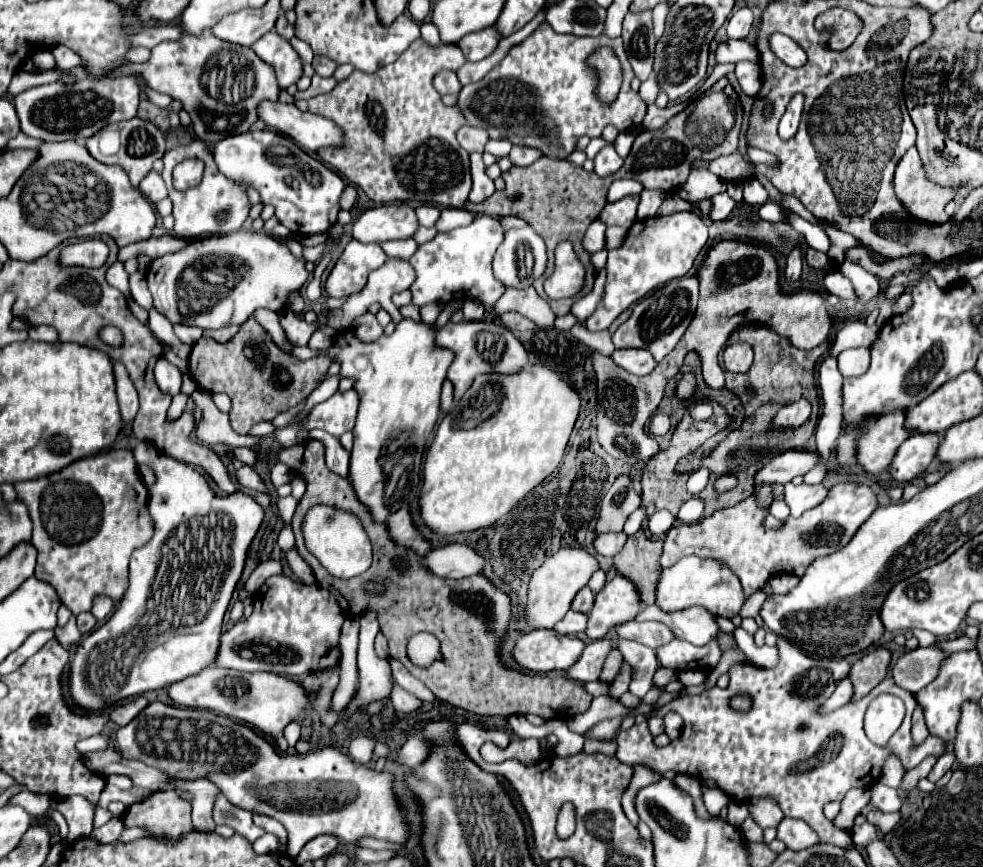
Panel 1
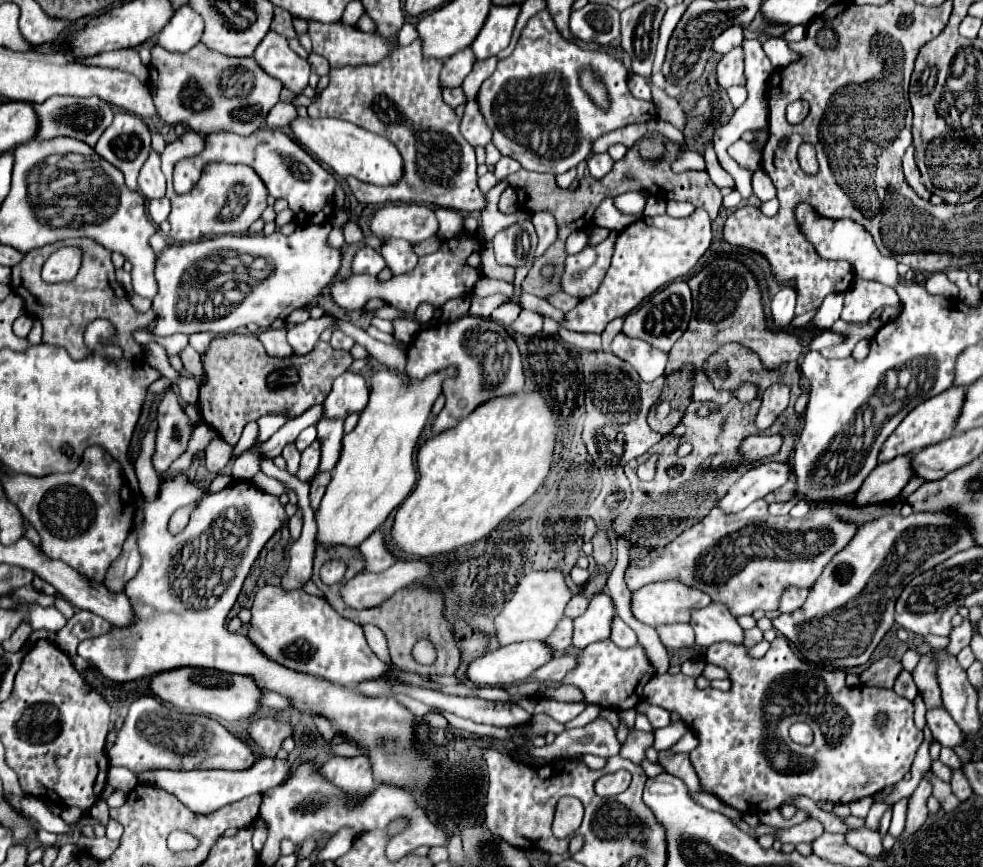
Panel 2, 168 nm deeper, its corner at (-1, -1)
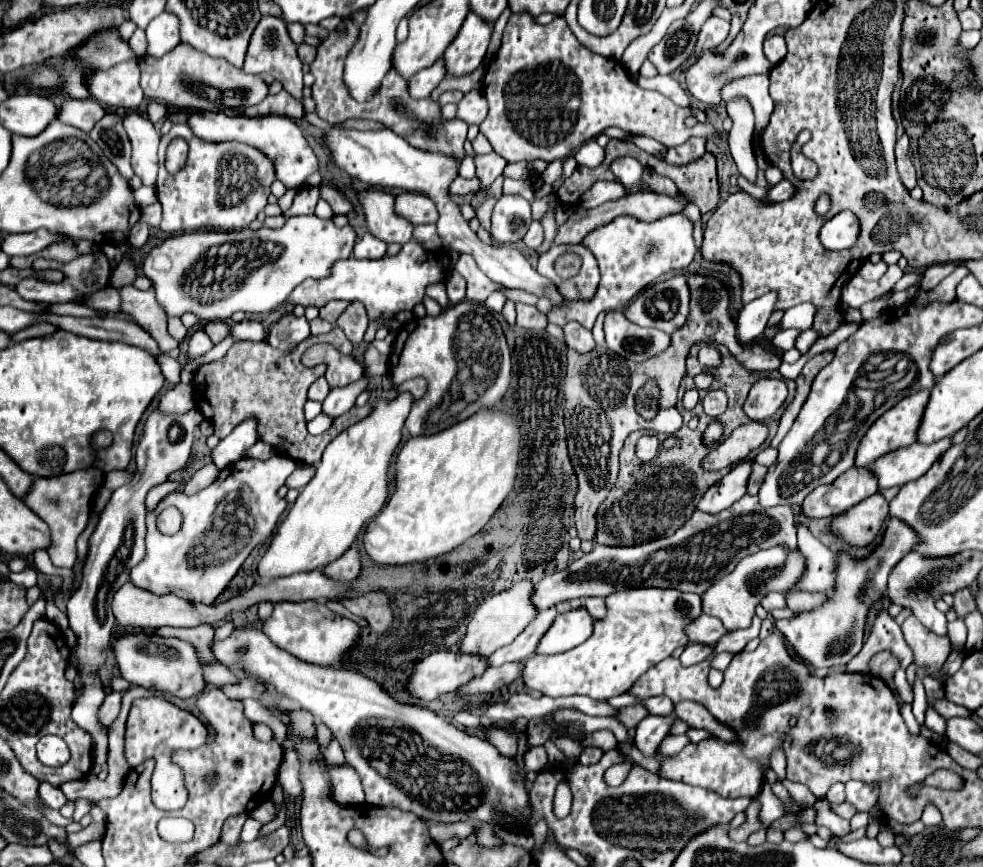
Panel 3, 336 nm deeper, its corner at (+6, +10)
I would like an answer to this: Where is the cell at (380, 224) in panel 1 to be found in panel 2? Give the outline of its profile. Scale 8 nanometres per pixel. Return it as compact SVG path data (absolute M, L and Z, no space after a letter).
M389 204L375 212L371 232L379 238L403 238L419 244L439 230L437 216L431 206L425 204Z

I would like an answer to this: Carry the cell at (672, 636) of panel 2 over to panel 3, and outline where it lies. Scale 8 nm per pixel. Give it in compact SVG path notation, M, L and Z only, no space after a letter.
M700 615L692 623L684 627L684 633L688 635L690 643L704 643L704 645L714 645L722 635L724 627L720 627L718 619L712 619L708 615Z

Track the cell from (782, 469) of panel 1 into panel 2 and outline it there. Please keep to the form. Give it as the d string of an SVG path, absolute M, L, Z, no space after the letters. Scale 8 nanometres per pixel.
M763 462L747 470L731 490L721 498L721 510L725 514L737 514L751 502L765 498L769 492L781 488L789 478L789 468L779 462Z

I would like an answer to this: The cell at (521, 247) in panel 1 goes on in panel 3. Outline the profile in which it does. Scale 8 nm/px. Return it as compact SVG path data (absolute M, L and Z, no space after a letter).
M502 195L492 211L492 241L496 245L518 245L522 243L530 223L530 203L520 195Z

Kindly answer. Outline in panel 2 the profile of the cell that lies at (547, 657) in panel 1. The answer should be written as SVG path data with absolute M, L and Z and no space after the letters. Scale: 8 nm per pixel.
M519 642L519 644L509 644L497 650L489 650L483 656L475 658L469 666L467 672L463 676L463 682L469 680L477 686L509 686L515 682L525 682L531 672L539 666L543 666L545 662L549 662L553 658L553 652L549 650L549 646L545 642Z

